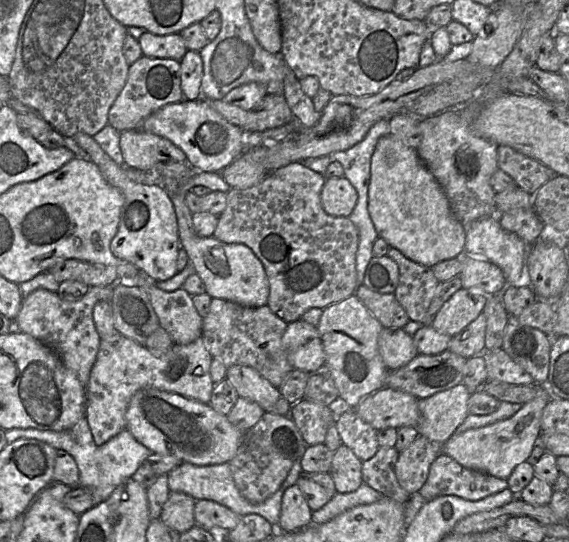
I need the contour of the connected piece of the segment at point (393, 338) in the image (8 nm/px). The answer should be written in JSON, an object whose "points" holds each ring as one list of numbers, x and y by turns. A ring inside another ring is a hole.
{"points":[[382,328,378,349,387,370,402,367,418,355,412,336,402,328]]}

